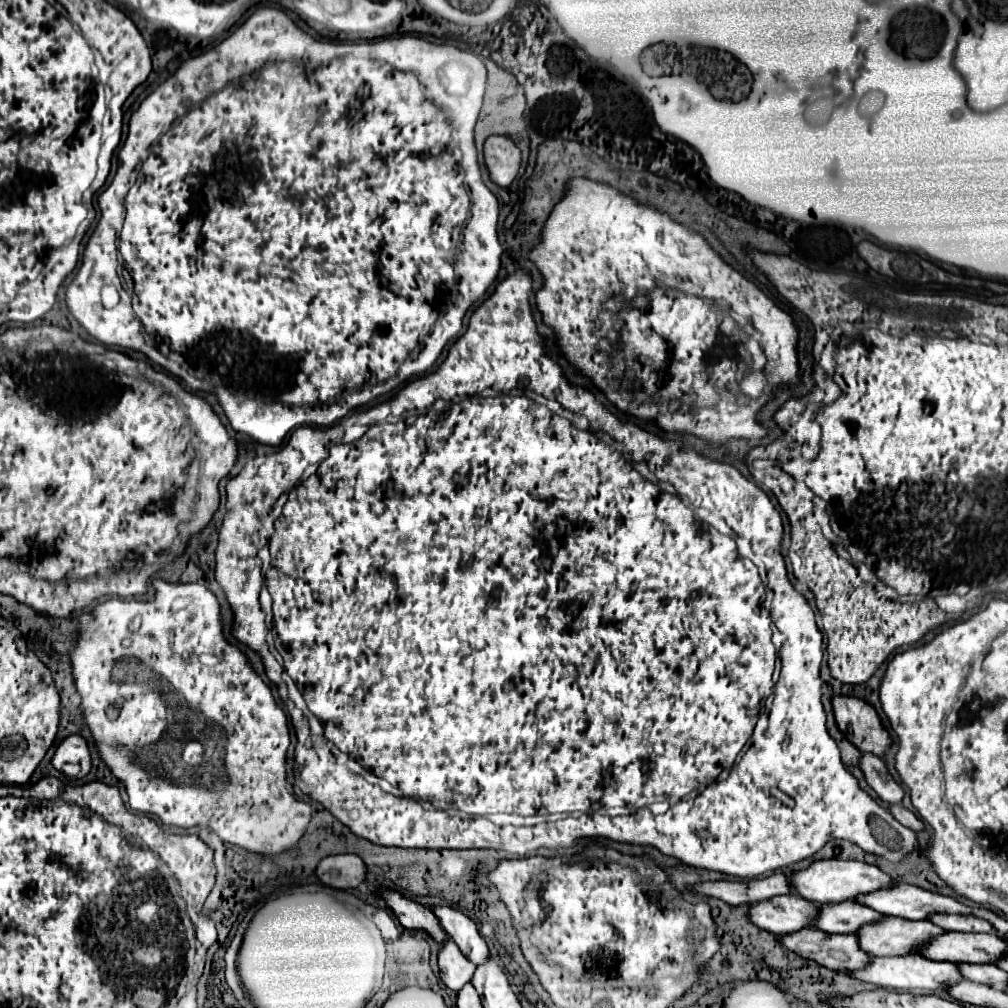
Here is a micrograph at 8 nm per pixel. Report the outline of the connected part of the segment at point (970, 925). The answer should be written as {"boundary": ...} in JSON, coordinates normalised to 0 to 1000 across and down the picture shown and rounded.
{"boundary":[[[929,907],[923,911],[923,915],[935,919],[938,925],[982,925],[984,919],[978,913],[962,911],[962,909],[950,909],[950,907]]]}

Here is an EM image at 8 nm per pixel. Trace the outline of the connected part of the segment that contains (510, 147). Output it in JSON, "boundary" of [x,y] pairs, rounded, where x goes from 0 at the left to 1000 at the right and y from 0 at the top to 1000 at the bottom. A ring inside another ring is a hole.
{"boundary":[[[486,135],[480,143],[480,159],[494,185],[506,185],[518,163],[516,147],[504,135]]]}

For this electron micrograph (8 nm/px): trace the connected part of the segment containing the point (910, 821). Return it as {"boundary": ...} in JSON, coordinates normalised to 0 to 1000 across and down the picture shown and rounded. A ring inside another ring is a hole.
{"boundary":[[[883,800],[883,806],[885,806],[885,810],[895,817],[895,819],[899,819],[899,821],[903,821],[903,823],[907,823],[907,825],[915,825],[917,823],[917,817],[915,817],[915,813],[911,813],[903,804],[899,804],[897,800]]]}

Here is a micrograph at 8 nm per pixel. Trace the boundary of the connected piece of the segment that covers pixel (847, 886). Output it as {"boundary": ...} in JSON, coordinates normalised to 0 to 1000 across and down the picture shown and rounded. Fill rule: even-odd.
{"boundary":[[[813,853],[808,855],[804,861],[790,865],[786,871],[788,871],[788,879],[792,879],[792,887],[812,897],[833,897],[837,893],[847,895],[853,887],[863,887],[887,879],[887,873],[871,859],[849,853]]]}

